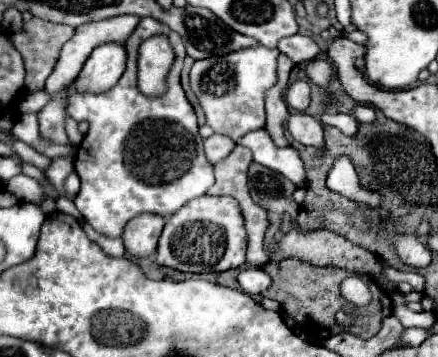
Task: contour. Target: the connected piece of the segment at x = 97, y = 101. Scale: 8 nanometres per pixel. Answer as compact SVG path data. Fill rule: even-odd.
M143 18L129 36L125 50L127 68L109 92L75 94L69 102L71 118L89 122L89 132L77 148L75 170L81 178L81 190L75 198L75 206L85 222L111 238L121 236L133 216L143 212L171 216L183 204L203 196L213 186L213 166L205 158L197 116L181 86L183 58L187 56L181 36L159 20ZM153 34L167 34L175 48L175 64L167 78L167 92L159 98L147 98L137 88L137 48Z

